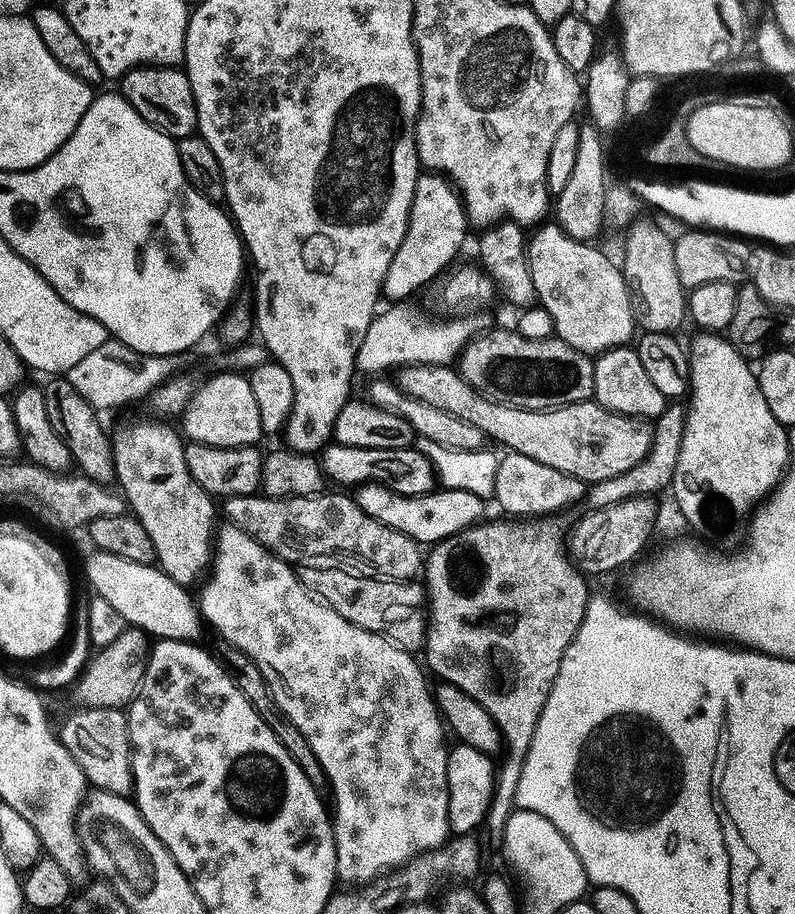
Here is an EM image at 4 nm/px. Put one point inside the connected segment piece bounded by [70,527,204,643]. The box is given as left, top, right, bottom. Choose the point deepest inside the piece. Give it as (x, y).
(149, 600)

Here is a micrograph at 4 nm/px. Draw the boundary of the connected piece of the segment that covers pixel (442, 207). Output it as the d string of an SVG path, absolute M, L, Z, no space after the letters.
M439 174L421 175L414 190L414 206L410 210L406 238L390 266L390 274L386 274L383 299L408 302L415 292L423 290L424 284L434 283L440 275L443 277L459 258L468 240L468 232L468 212L455 184Z

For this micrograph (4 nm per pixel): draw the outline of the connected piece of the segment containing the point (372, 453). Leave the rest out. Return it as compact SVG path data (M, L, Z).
M335 442L322 453L325 477L337 484L337 489L352 490L367 483L380 484L399 496L431 496L437 491L438 479L435 466L415 447L402 450L374 450L373 448L351 448Z

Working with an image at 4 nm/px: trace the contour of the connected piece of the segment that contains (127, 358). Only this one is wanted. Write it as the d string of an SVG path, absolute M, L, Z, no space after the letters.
M109 338L106 346L94 350L90 358L82 358L74 370L66 373L66 378L70 386L74 386L74 390L78 390L78 394L90 402L90 406L94 406L96 412L107 414L123 404L134 404L151 397L152 393L181 371L180 363L182 360L179 356L138 354L138 350L130 350L130 346L121 340Z

